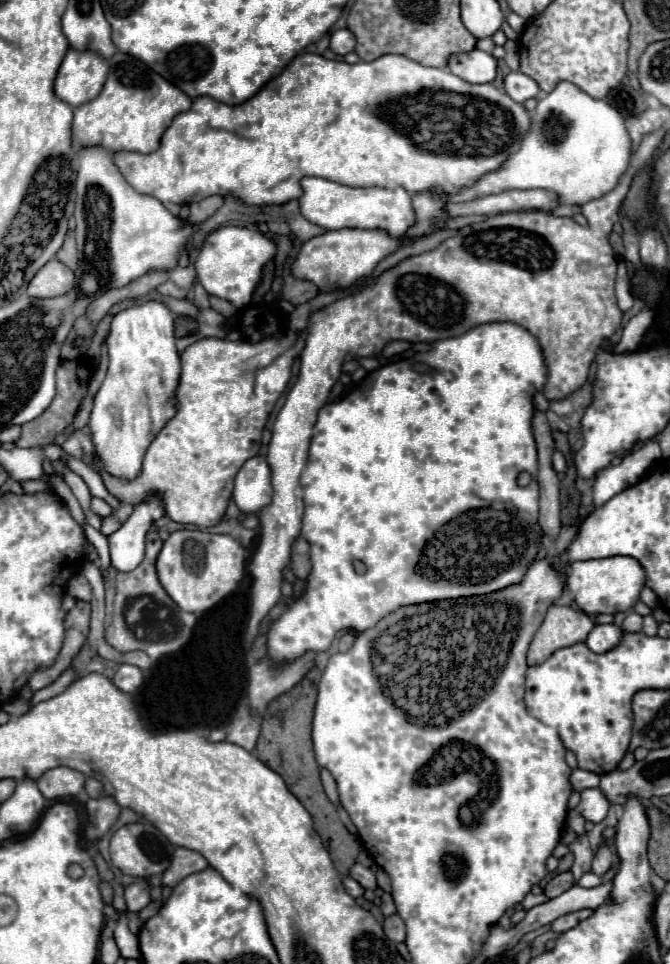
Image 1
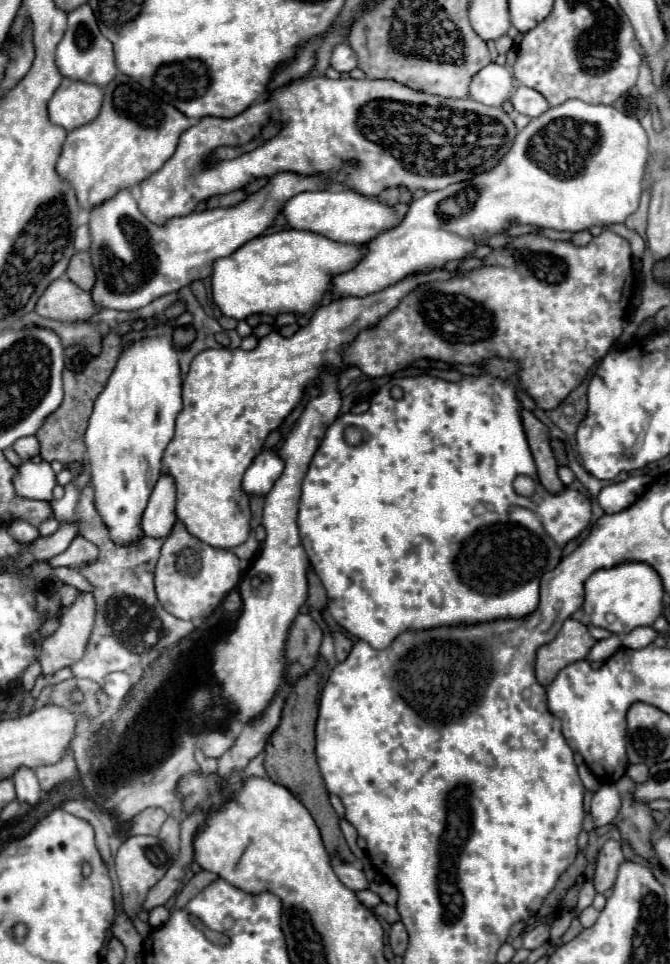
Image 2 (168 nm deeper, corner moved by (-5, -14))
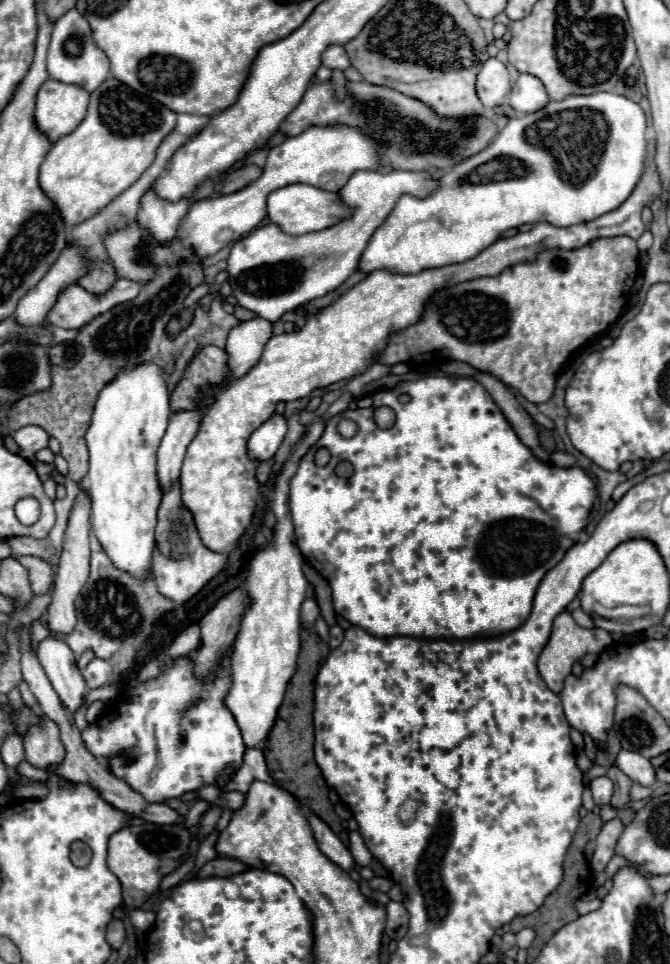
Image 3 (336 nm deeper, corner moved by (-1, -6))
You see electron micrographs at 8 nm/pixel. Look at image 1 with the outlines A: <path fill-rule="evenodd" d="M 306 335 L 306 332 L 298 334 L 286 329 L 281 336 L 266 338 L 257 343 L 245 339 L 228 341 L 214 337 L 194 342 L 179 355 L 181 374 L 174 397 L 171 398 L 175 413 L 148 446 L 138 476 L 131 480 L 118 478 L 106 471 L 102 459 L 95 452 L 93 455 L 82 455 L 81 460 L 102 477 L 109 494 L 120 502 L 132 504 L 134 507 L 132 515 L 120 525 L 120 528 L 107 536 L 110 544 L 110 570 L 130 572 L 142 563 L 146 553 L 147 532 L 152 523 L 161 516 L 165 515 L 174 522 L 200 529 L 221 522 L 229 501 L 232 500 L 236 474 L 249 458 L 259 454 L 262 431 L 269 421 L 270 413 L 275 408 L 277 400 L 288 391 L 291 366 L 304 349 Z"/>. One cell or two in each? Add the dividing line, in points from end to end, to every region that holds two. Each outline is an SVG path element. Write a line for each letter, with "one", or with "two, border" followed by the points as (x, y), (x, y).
A: two, border (133, 506), (155, 494), (159, 498), (165, 514)

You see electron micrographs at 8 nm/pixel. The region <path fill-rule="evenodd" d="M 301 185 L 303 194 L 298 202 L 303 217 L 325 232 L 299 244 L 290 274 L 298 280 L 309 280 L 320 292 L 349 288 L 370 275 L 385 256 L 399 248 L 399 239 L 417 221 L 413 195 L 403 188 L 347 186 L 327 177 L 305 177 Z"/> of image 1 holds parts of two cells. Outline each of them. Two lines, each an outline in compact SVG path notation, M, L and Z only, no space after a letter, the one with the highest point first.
M305 177L301 180L303 194L298 199L306 220L325 231L343 229L382 230L393 238L405 237L417 221L412 202L413 195L403 188L362 188L334 182L327 177Z
M343 229L325 231L319 236L310 238L307 242L299 244L298 247L300 250L297 248L297 255L290 264L290 274L298 280L309 280L318 287L320 292L327 293L340 288L349 288L359 279L370 275L385 256L399 248L399 238L393 238L382 230Z

